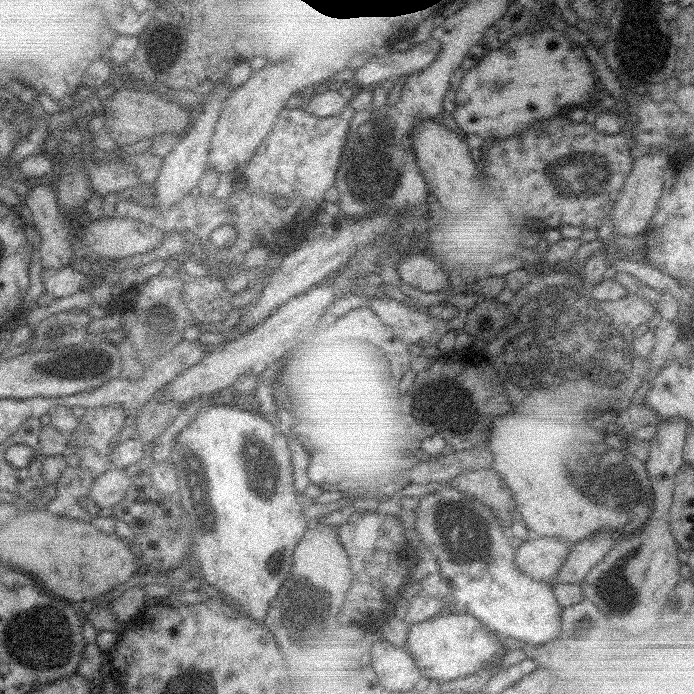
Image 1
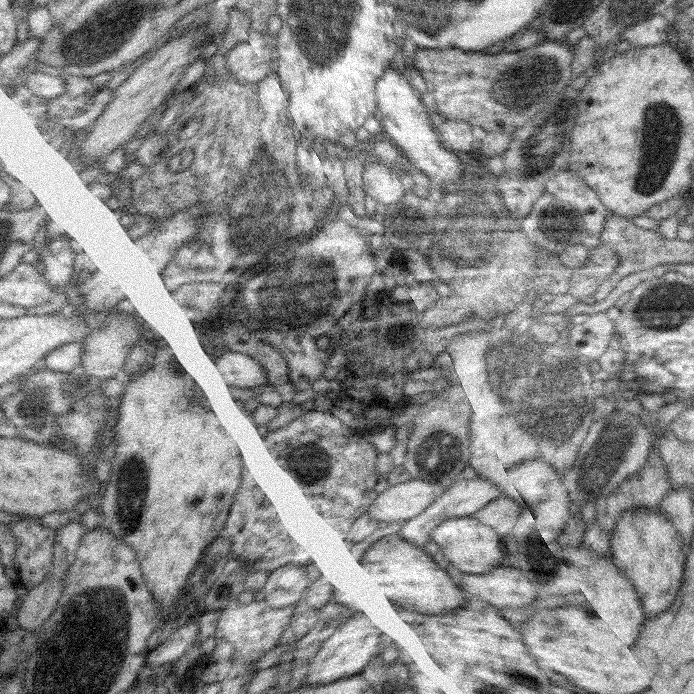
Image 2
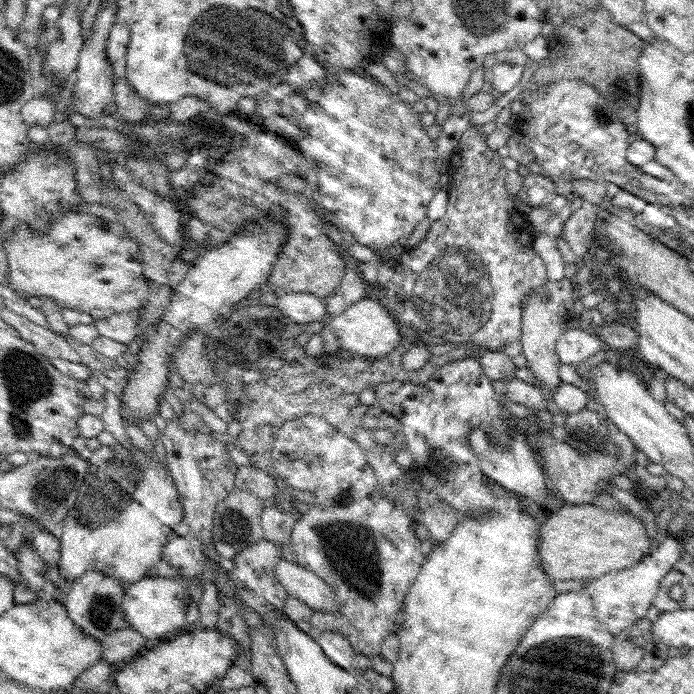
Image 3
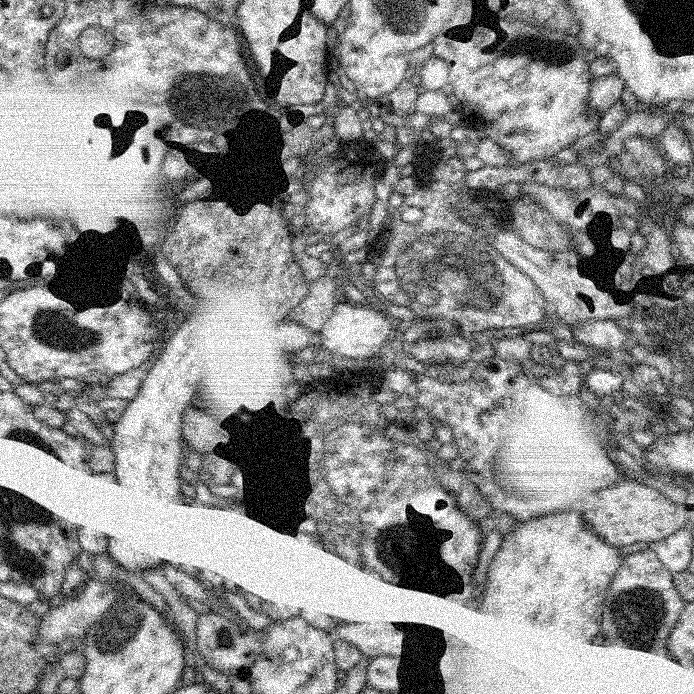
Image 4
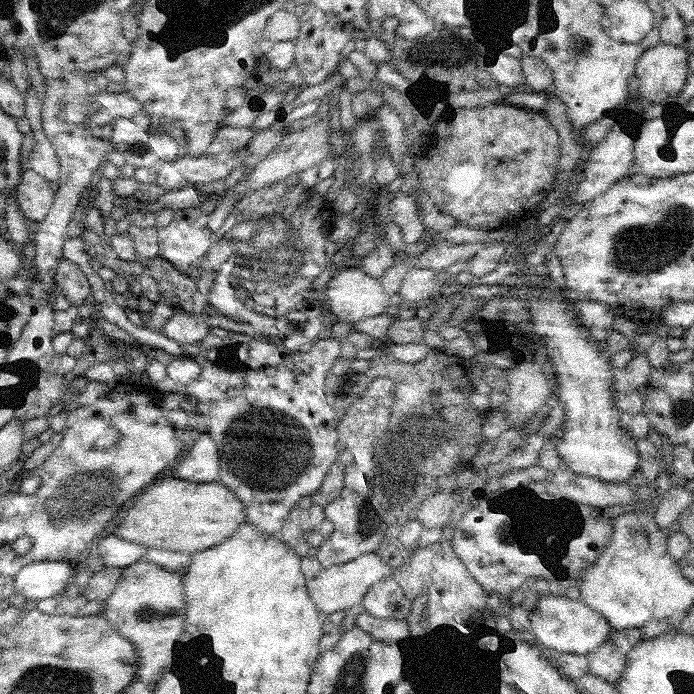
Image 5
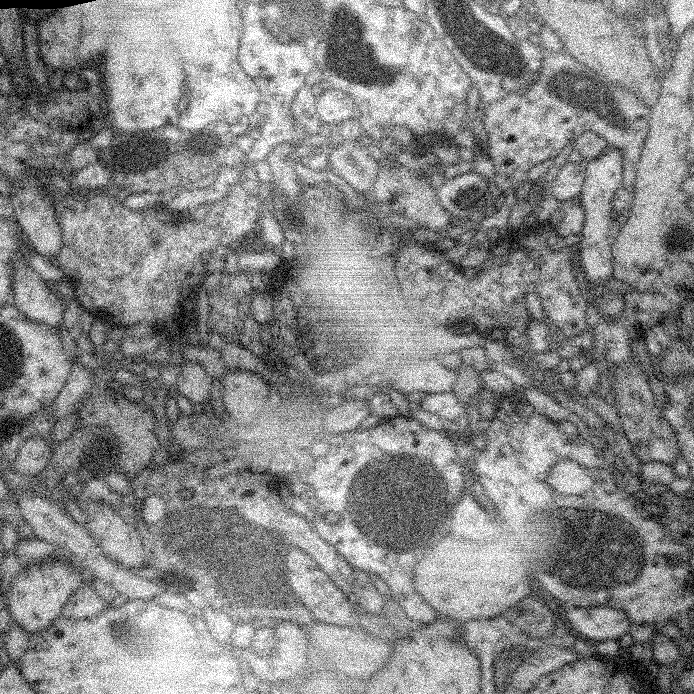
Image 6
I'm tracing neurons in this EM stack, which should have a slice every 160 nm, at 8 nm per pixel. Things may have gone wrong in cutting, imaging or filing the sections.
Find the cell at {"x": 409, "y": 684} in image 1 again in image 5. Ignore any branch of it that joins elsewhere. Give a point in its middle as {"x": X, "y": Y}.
{"x": 387, "y": 600}

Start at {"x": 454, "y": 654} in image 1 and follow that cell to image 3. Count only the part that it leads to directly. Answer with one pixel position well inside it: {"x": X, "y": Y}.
{"x": 182, "y": 667}

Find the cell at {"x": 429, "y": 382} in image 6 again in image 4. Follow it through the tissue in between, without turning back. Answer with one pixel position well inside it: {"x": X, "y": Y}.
{"x": 609, "y": 336}

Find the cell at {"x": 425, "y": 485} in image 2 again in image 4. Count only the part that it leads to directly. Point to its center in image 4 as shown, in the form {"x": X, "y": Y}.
{"x": 376, "y": 638}

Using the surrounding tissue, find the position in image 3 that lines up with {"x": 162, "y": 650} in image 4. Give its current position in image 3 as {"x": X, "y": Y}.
{"x": 127, "y": 542}

